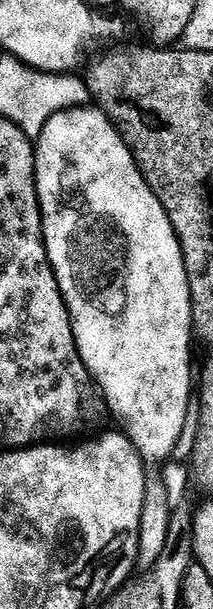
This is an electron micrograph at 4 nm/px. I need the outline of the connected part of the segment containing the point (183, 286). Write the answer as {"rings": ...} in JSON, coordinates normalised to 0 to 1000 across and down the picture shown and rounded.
{"rings":[[[432,174],[305,177],[202,207],[188,223],[164,230],[174,253],[174,323],[192,327],[192,363],[211,373],[211,409],[286,479],[305,484],[305,499],[324,504],[324,521],[343,524],[343,547],[362,557],[362,571],[418,611],[455,626],[455,635],[493,645],[512,658],[526,681],[549,681],[587,695],[582,708],[624,731],[685,757],[756,755],[775,759],[812,747],[850,714],[869,709],[869,695],[887,690],[887,655],[915,650],[915,614],[906,621],[906,568],[915,550],[901,519],[901,483],[887,475],[883,447],[869,442],[864,417],[850,414],[845,397],[831,394],[826,378],[812,374],[793,353],[751,325],[732,322],[704,302],[681,296],[662,271],[629,245],[568,225],[568,217],[512,199],[493,184],[469,184]]]}

